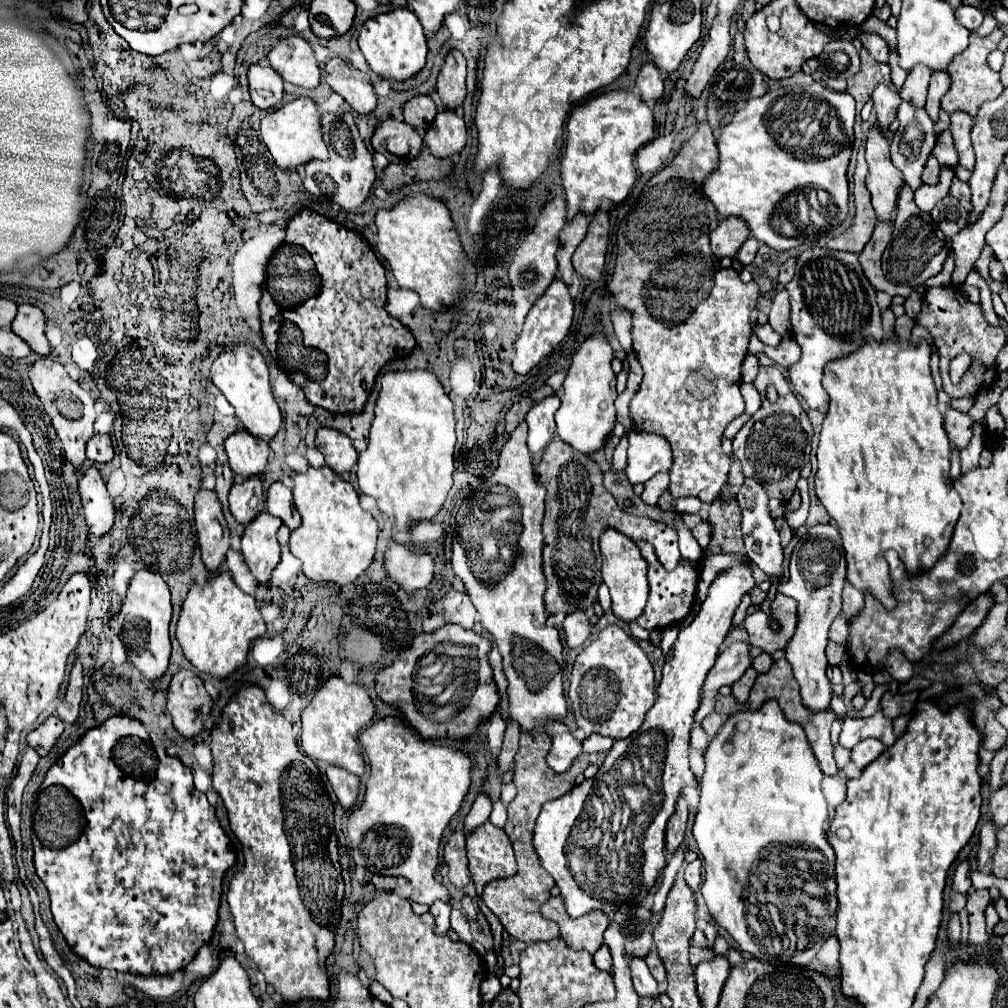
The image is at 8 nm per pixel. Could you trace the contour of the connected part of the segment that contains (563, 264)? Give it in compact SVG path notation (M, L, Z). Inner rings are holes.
M577 215L577 219L573 223L567 223L565 229L561 231L561 241L559 241L559 251L557 251L557 265L559 265L559 277L567 285L573 283L573 273L575 273L573 265L571 265L571 257L573 257L575 249L579 247L581 239L585 239L587 225L589 225L589 221L585 219L585 215Z

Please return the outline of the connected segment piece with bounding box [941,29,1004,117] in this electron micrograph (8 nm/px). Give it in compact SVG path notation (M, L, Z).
M995 29L989 37L983 37L983 39L977 37L977 35L971 35L969 47L961 55L957 55L957 59L953 59L953 63L947 67L947 73L949 73L949 79L951 79L951 87L941 97L941 107L947 113L965 111L965 113L969 113L973 117L981 103L996 99L1001 95L1004 87L1001 83L1000 75L991 70L989 65L987 65L987 55L997 47L997 43L999 43L1003 36L1004 34L1001 29Z

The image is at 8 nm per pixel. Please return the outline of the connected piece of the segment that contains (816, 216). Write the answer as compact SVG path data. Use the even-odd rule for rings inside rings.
M821 83L809 87L779 87L763 97L749 99L745 109L737 111L731 123L721 129L719 167L709 175L703 191L715 205L719 217L743 217L751 233L775 251L795 249L803 243L813 245L821 237L833 237L849 215L847 167L853 147L853 121L853 97L849 93L831 91Z

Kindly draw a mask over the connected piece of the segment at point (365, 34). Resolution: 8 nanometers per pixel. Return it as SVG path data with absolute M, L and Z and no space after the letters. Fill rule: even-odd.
M395 9L369 19L359 35L359 47L367 59L367 65L381 79L407 81L425 67L427 41L419 19L409 9Z

